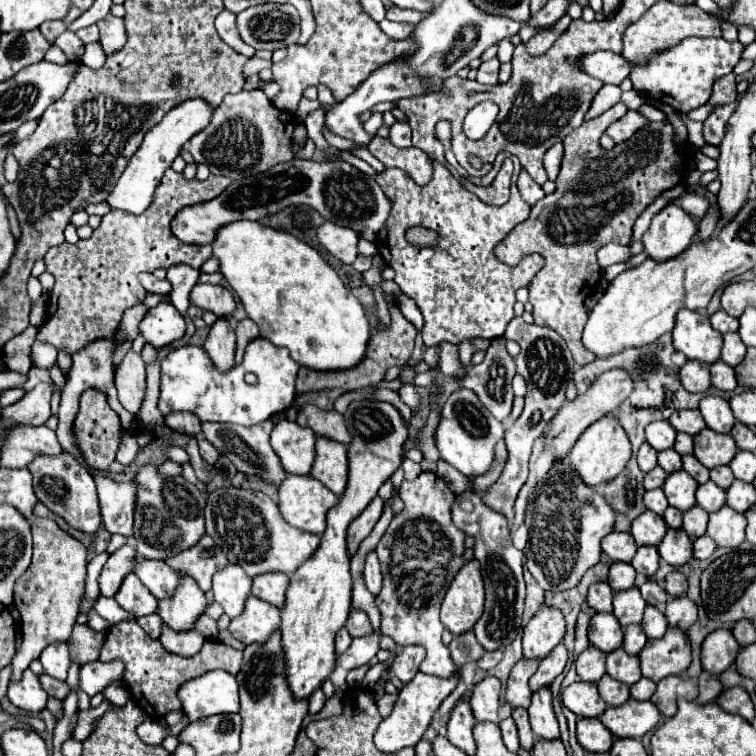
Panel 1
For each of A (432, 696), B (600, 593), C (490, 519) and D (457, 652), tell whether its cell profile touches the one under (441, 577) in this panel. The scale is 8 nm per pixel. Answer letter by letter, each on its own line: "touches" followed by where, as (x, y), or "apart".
A: touches (437, 675)
B: apart
C: touches (453, 520)
D: touches (451, 657)

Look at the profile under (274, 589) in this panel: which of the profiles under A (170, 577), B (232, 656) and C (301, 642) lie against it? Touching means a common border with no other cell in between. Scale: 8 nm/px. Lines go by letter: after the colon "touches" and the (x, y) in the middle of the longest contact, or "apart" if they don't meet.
A: apart
B: apart
C: touches (285, 592)

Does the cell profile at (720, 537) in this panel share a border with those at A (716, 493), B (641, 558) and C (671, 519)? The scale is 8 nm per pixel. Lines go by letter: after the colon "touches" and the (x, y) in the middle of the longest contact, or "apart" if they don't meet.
A: touches (717, 510)
B: apart
C: apart

